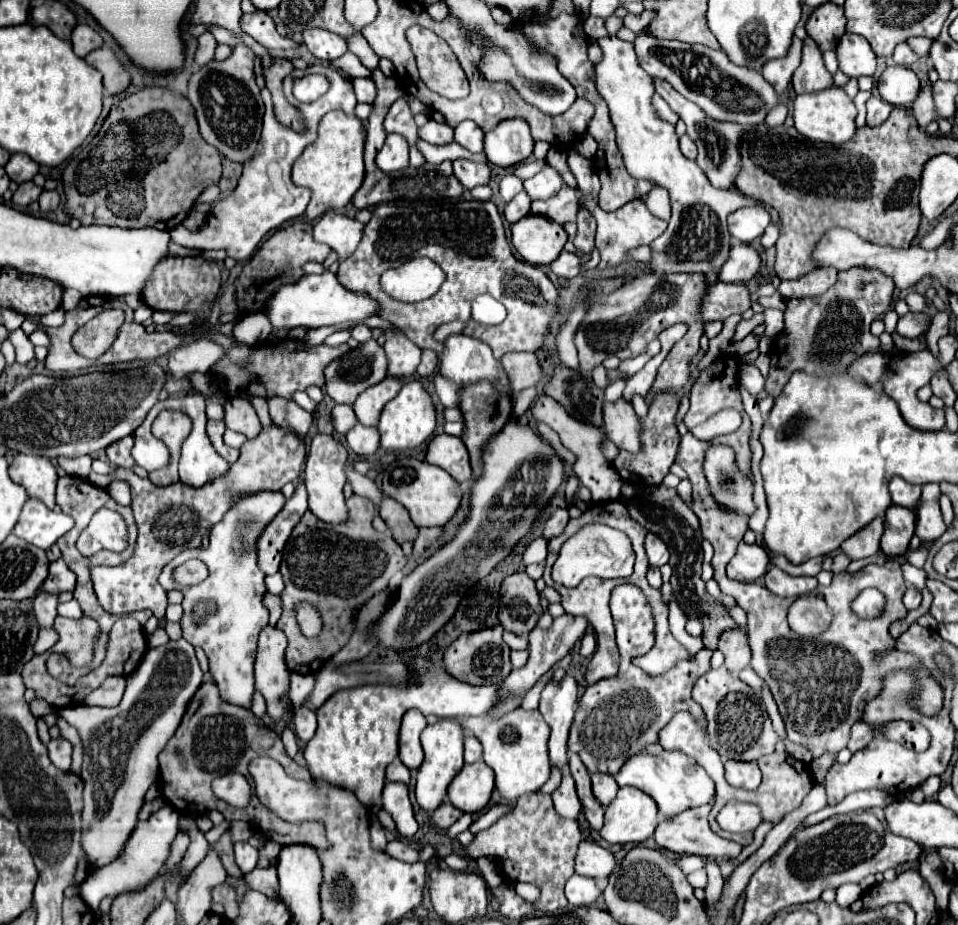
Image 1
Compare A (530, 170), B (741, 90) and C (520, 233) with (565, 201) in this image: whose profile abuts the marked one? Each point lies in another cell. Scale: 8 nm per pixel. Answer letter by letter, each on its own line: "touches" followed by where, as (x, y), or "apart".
A: apart
B: apart
C: touches (548, 218)

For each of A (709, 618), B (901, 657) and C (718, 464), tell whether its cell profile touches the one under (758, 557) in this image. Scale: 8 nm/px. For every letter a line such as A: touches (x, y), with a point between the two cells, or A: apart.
A: apart
B: touches (734, 578)
C: apart

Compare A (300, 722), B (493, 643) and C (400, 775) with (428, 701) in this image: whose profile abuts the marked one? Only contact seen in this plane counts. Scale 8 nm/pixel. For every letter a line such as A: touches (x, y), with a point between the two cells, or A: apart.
A: touches (316, 727)
B: touches (466, 682)
C: touches (387, 767)

